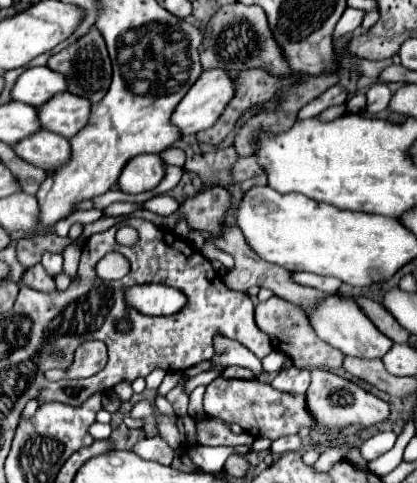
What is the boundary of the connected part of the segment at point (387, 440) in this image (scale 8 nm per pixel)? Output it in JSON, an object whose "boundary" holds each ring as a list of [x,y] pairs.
{"boundary":[[[383,431],[383,433],[377,433],[371,439],[367,439],[359,449],[367,461],[373,461],[373,459],[381,457],[383,453],[387,453],[395,445],[395,439],[397,439],[397,435],[393,431]]]}

